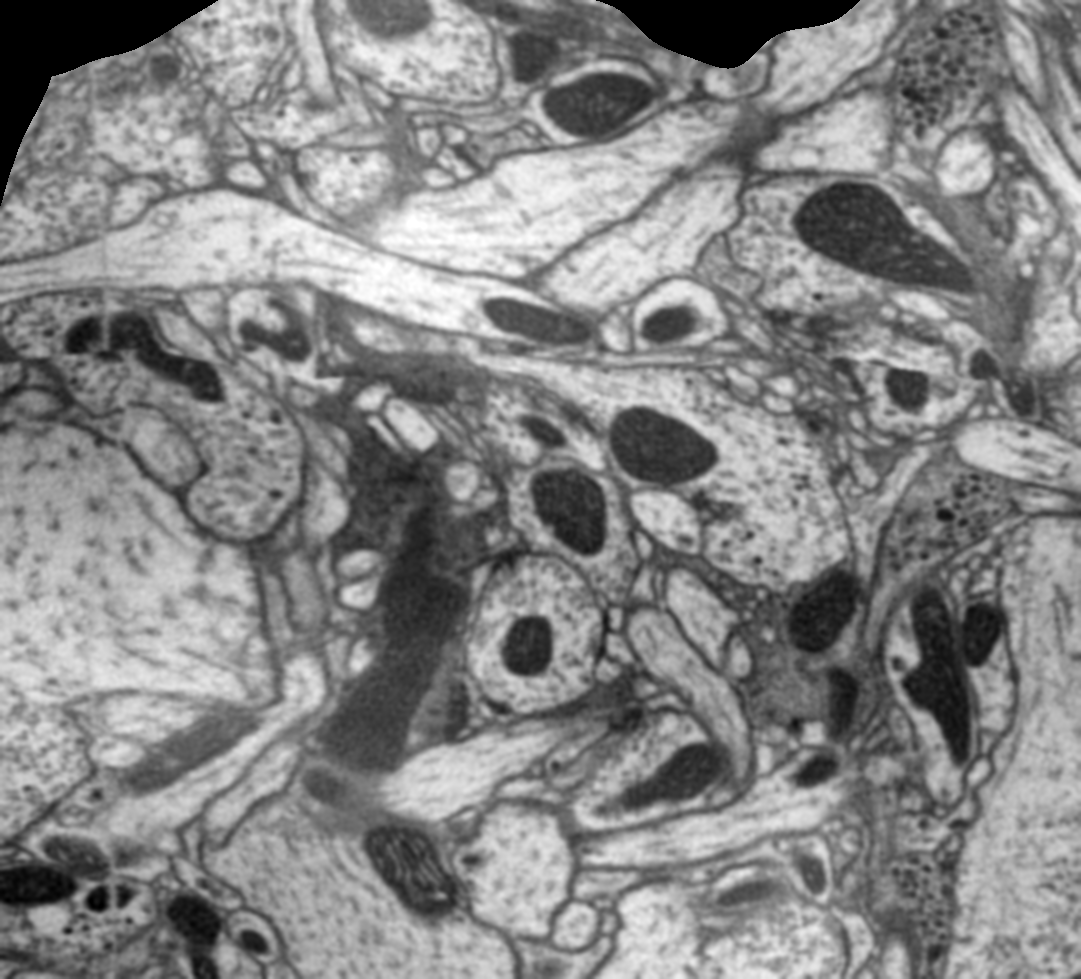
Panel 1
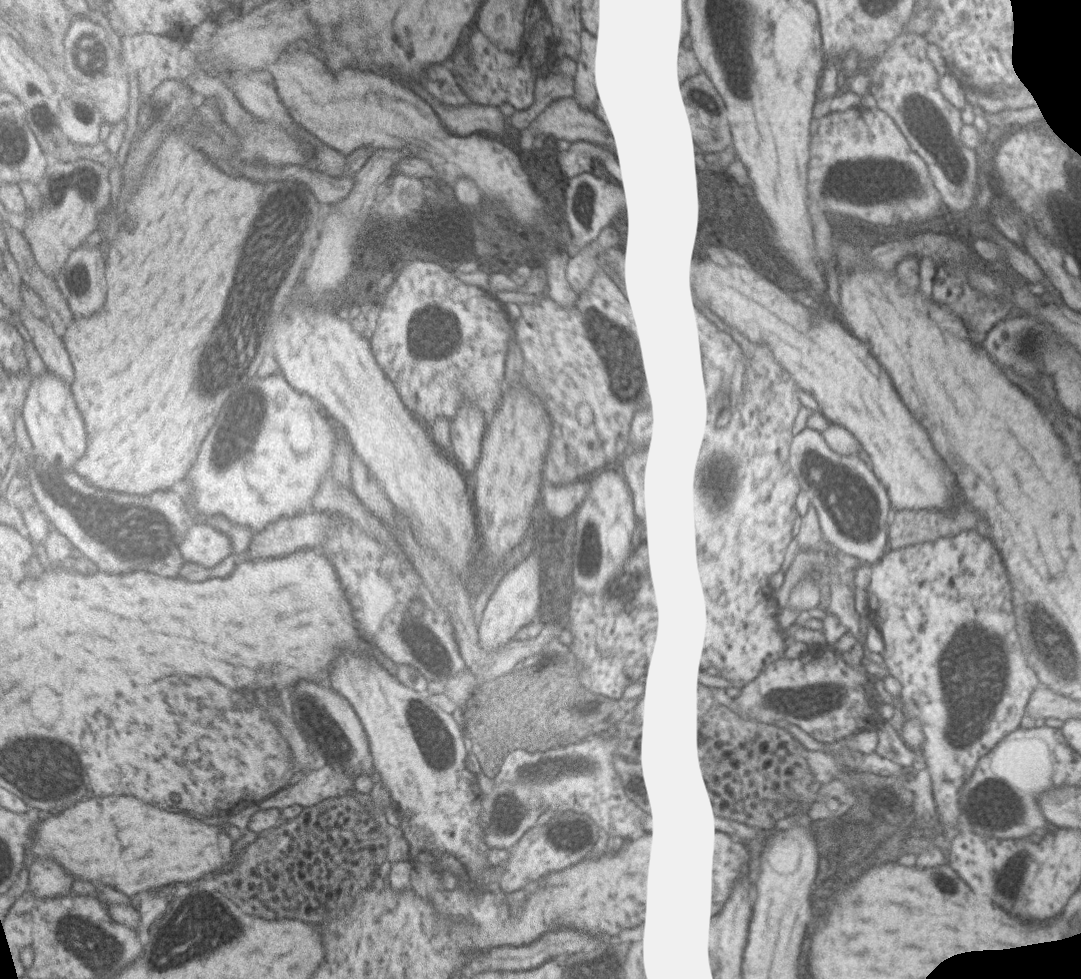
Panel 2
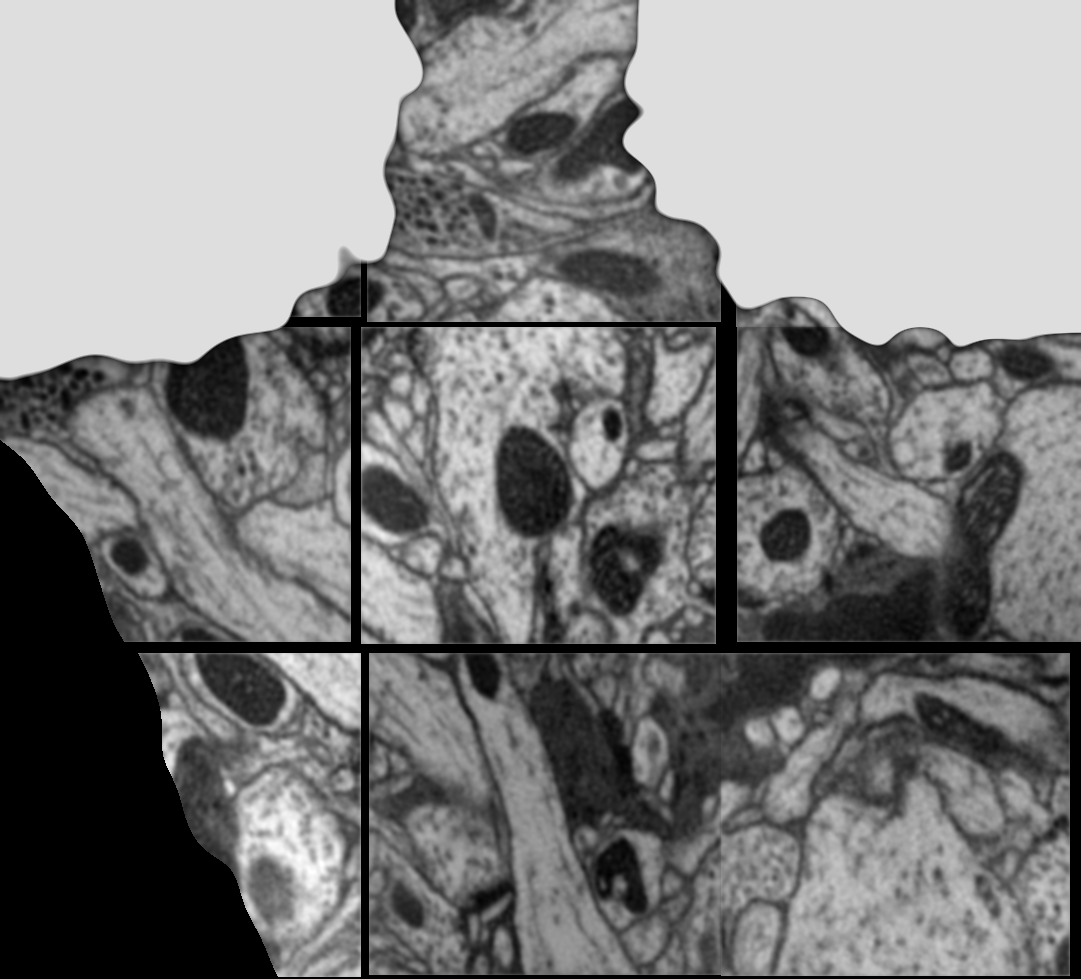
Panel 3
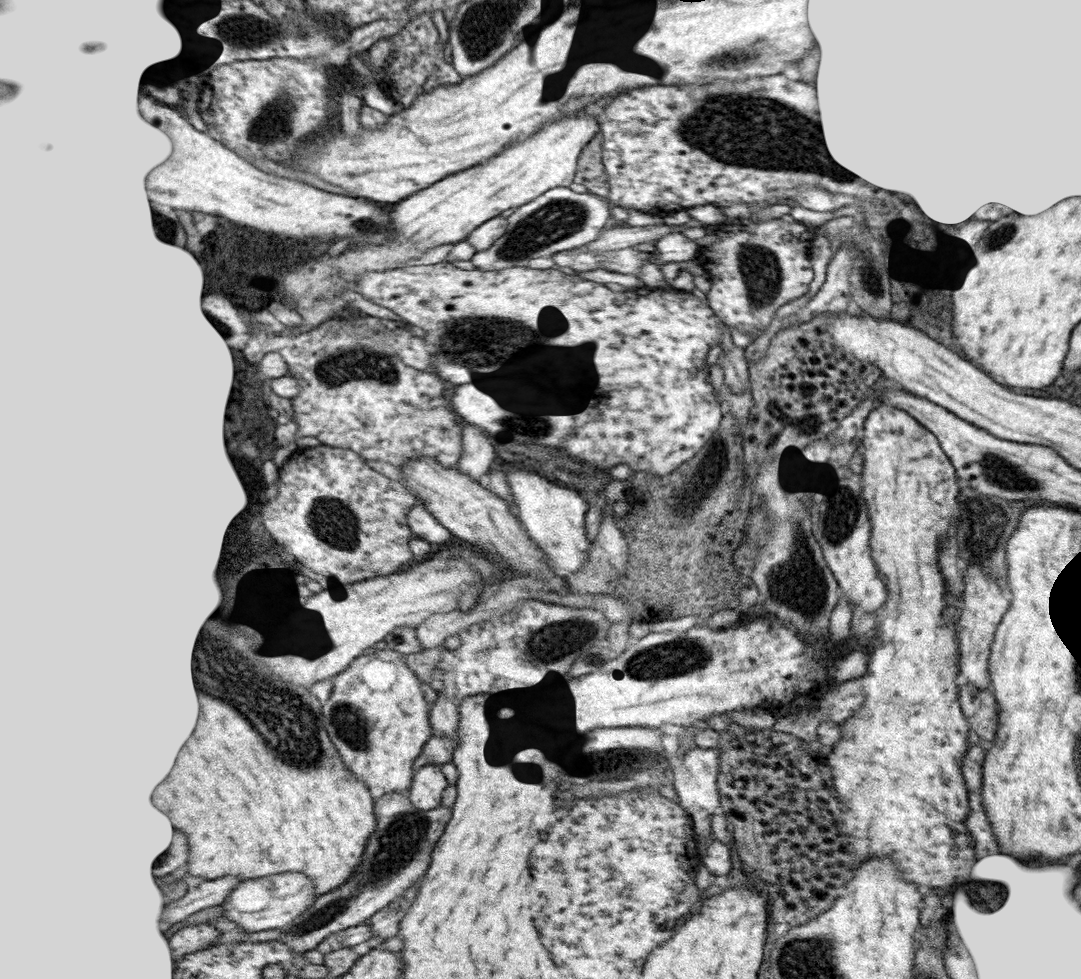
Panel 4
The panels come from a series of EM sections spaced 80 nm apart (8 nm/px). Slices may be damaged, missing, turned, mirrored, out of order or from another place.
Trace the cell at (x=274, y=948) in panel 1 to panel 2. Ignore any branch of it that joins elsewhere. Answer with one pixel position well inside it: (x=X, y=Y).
(x=81, y=281)

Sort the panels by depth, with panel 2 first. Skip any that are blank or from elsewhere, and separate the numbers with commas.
2, 4, 3, 1

